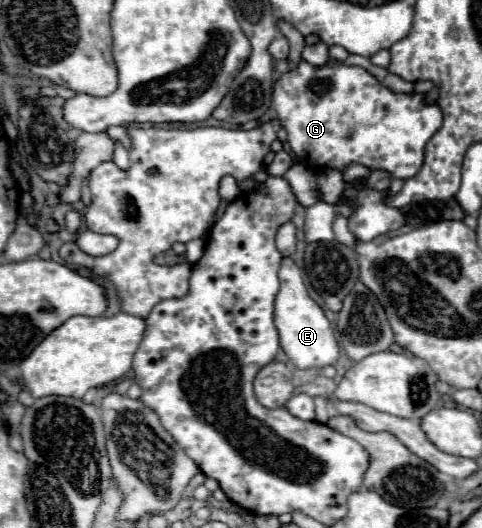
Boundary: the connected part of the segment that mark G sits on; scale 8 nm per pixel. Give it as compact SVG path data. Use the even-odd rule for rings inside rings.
M305 61L297 65L297 71L287 71L273 87L273 107L281 125L287 131L287 141L299 163L315 169L345 171L351 163L361 163L369 171L387 171L391 179L411 179L423 165L423 151L427 141L443 125L443 113L437 103L425 103L421 93L395 93L381 85L363 67L349 67L343 63L331 63L313 67ZM291 75L297 79L291 81Z

